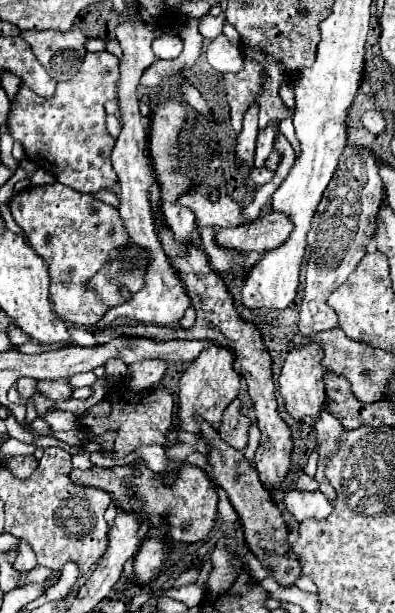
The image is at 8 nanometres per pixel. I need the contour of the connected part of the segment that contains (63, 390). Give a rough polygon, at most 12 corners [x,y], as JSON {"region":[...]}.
{"region":[[42,380],[38,390],[50,400],[72,394],[68,380]]}

